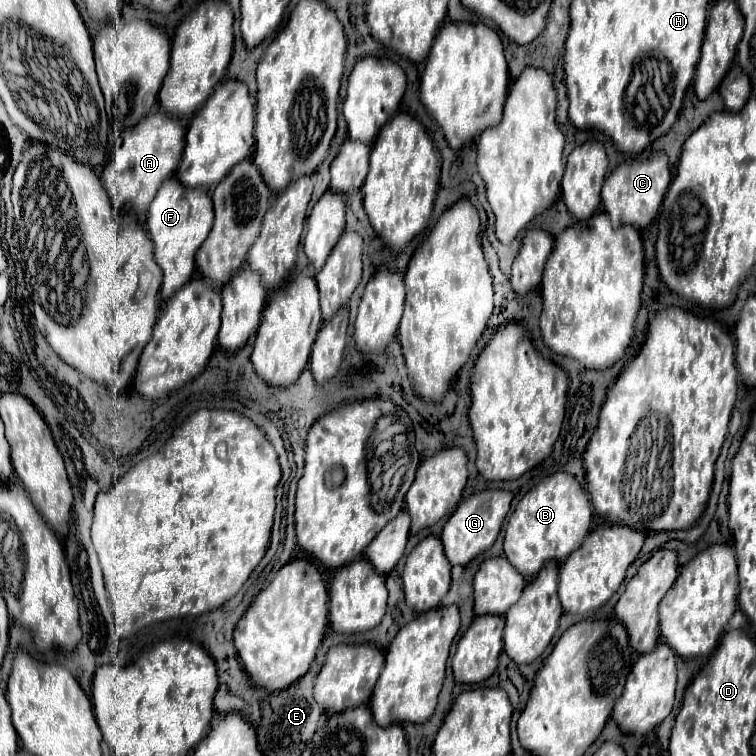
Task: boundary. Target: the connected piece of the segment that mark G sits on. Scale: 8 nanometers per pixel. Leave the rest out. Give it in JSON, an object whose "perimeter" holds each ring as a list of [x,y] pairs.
{"perimeter":[[[494,489],[494,491],[484,491],[478,495],[472,495],[456,507],[456,511],[446,521],[444,531],[442,531],[442,545],[444,545],[444,553],[450,561],[450,565],[462,565],[464,567],[474,557],[478,557],[480,553],[484,553],[486,549],[492,547],[492,543],[496,541],[496,537],[502,529],[504,517],[510,511],[512,499],[514,499],[514,495],[510,491]]]}

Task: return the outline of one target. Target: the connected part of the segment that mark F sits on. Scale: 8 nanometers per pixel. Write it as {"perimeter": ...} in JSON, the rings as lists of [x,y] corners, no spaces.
{"perimeter":[[[174,177],[168,179],[160,189],[156,199],[148,211],[148,231],[154,241],[154,259],[162,269],[162,299],[172,297],[184,281],[190,281],[194,273],[194,255],[208,237],[214,223],[214,207],[208,193],[200,193],[198,189],[186,191]]]}

